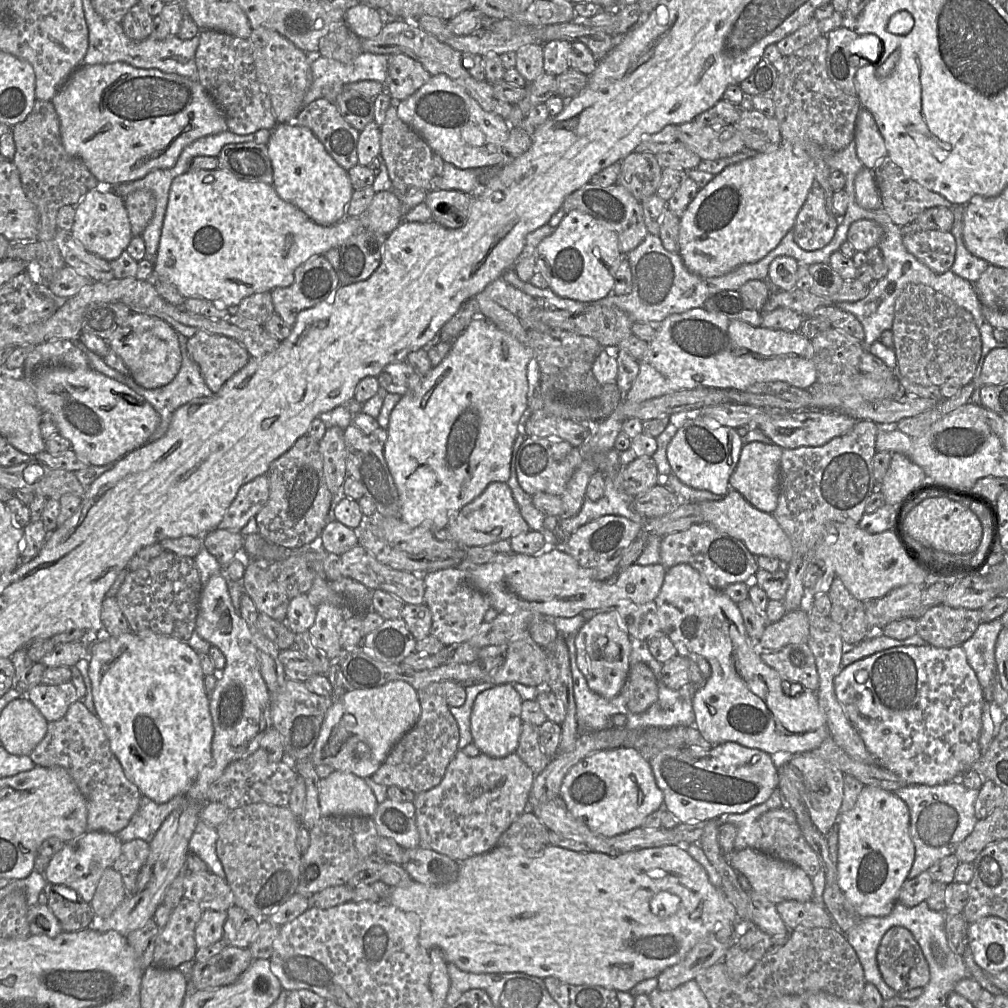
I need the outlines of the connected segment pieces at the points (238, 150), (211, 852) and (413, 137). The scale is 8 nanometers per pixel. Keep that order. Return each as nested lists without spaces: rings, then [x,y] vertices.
[[[255,142],[230,143],[223,146],[218,159],[218,168],[236,177],[273,184],[273,168],[266,144]]]
[[[199,818],[189,841],[189,851],[197,854],[209,867],[209,871],[226,879],[225,871],[216,852],[218,829]]]
[[[394,106],[386,111],[384,123],[380,127],[380,156],[383,158],[392,187],[406,193],[409,187],[432,191],[432,179],[436,176],[433,166],[433,151],[426,141],[397,115]]]

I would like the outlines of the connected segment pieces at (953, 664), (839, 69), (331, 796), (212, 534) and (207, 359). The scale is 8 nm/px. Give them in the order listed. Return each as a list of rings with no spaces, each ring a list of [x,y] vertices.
[[[932,645],[898,646],[877,652],[860,659],[846,667],[842,667],[834,679],[834,691],[848,718],[858,730],[867,750],[876,759],[877,765],[898,775],[908,785],[935,786],[952,781],[961,781],[966,772],[981,756],[980,733],[982,728],[983,691],[978,678],[968,663],[961,646],[937,648]]]
[[[841,26],[838,29],[830,31],[827,35],[828,38],[828,48],[826,57],[826,67],[829,78],[845,93],[850,95],[857,95],[854,77],[857,68],[863,63],[871,63],[876,61],[870,61],[865,57],[861,57],[858,54],[853,54],[850,52],[850,46],[852,41],[857,38],[854,29]]]
[[[333,771],[319,782],[319,806],[322,816],[359,815],[373,817],[378,803],[365,780],[354,774]]]
[[[215,528],[201,537],[202,546],[218,561],[221,570],[235,558],[243,558],[243,536],[239,532]]]
[[[198,332],[188,338],[187,351],[190,357],[198,364],[206,384],[213,393],[217,393],[226,381],[251,359],[247,349],[235,339],[206,332]]]

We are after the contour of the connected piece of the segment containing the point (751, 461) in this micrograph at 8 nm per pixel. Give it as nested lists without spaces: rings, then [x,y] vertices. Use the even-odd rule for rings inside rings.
[[[760,442],[744,444],[737,466],[729,478],[729,487],[739,492],[758,510],[770,514],[773,513],[779,501],[782,452],[783,449],[776,444]]]

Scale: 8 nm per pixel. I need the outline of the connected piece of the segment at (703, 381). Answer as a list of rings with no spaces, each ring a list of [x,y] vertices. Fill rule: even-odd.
[[[703,307],[672,314],[655,326],[656,334],[649,342],[647,352],[639,360],[638,376],[622,401],[640,403],[668,393],[696,388],[745,390],[755,384],[780,381],[807,389],[816,383],[813,348],[810,340],[799,331],[754,327],[740,320],[708,312]]]

